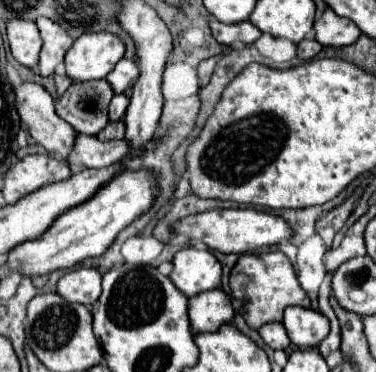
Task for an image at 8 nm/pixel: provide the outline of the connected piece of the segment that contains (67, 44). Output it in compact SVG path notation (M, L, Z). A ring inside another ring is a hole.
M43 16L37 18L37 28L39 28L39 34L43 40L43 48L39 52L39 62L37 62L35 70L41 76L51 76L55 66L63 62L63 56L71 48L73 38L59 24L55 24L53 20L43 18Z

